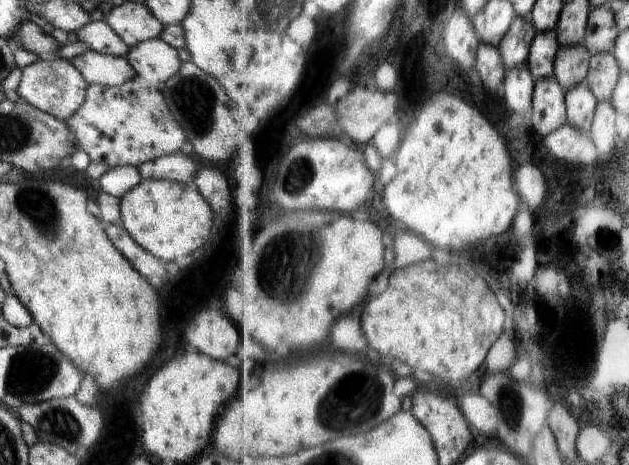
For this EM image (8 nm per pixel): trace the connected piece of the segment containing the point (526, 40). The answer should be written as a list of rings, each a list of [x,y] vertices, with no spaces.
[[[530,16],[530,19],[514,19],[509,34],[505,36],[505,40],[500,46],[509,69],[513,68],[513,66],[519,66],[519,68],[528,67],[532,45],[539,33],[532,16]]]

